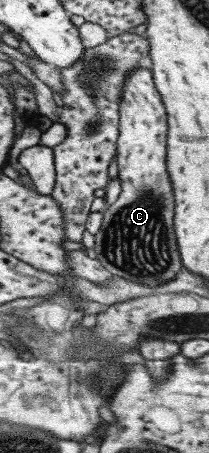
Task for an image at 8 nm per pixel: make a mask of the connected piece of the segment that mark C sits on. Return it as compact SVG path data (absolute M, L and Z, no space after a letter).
M139 66L123 80L123 94L119 104L120 129L116 142L118 180L121 193L117 194L116 202L103 214L103 223L95 234L94 250L96 259L114 276L143 282L155 287L164 281L175 280L181 270L181 254L176 244L173 217L174 197L172 186L166 170L168 118L161 95L154 85L152 71Z

